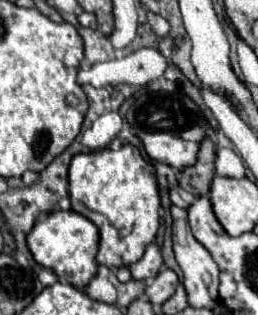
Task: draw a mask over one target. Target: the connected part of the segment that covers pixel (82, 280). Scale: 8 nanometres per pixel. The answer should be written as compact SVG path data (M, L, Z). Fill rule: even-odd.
M73 210L49 212L45 218L35 222L33 230L27 236L27 248L31 250L35 262L41 264L43 268L53 270L63 284L71 284L75 288L87 286L89 280L97 274L95 262L97 246L99 246L97 226Z

